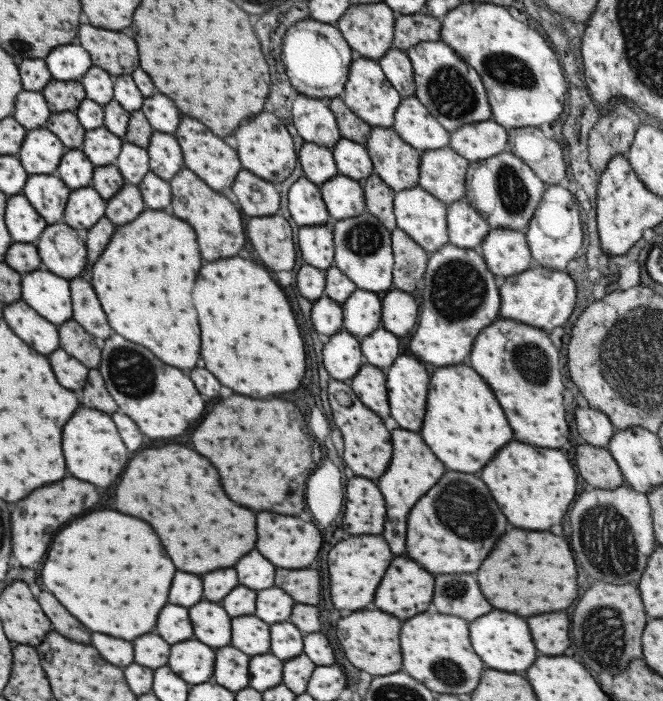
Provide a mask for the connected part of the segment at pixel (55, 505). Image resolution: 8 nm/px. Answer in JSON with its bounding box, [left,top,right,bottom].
[11,478,97,568]

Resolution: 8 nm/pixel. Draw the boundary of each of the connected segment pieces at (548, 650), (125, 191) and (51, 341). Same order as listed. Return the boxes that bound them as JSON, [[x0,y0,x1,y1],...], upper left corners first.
[[527,612,569,654],[105,183,147,226],[3,302,59,354]]

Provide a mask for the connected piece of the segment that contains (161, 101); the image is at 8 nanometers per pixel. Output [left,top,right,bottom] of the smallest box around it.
[140,94,179,134]

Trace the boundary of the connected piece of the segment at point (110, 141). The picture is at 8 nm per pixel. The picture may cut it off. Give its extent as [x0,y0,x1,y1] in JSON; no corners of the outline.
[82,127,122,167]

